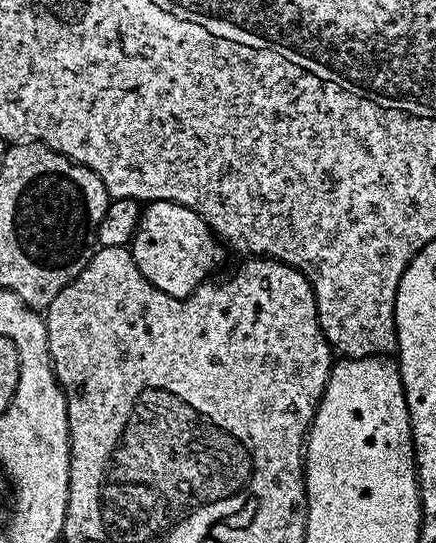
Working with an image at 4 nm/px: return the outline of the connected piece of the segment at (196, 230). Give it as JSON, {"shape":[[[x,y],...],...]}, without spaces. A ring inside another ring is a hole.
{"shape":[[[151,200],[141,209],[131,251],[139,274],[151,286],[182,300],[214,275],[213,267],[224,262],[226,249],[195,210],[170,200]]]}

